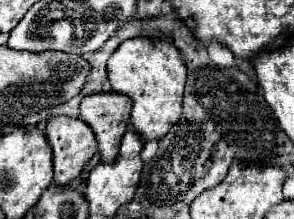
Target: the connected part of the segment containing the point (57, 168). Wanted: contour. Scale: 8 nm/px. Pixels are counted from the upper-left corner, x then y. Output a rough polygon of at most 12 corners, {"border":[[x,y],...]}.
{"border":[[74,117],[46,123],[54,185],[68,185],[98,151]]}

